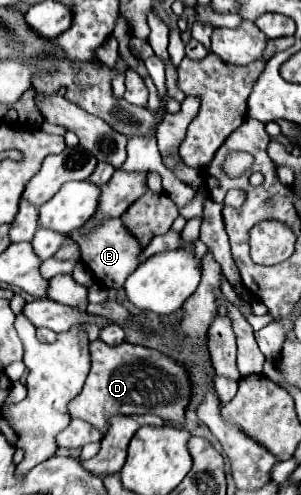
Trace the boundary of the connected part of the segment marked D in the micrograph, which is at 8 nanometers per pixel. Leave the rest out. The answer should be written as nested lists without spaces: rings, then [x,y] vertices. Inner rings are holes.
[[[95,340],[89,348],[91,372],[81,394],[77,394],[69,404],[69,414],[73,418],[81,418],[101,432],[107,430],[107,418],[113,414],[157,414],[163,420],[183,422],[185,406],[189,402],[189,380],[185,370],[175,360],[153,348],[127,342],[119,346],[109,346],[103,340]]]

